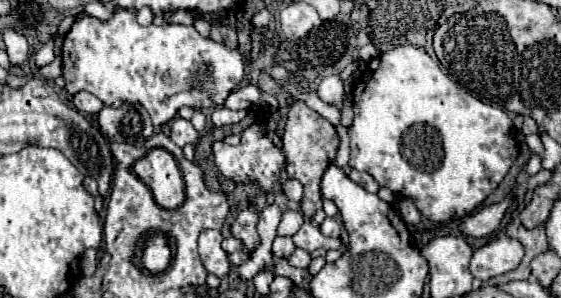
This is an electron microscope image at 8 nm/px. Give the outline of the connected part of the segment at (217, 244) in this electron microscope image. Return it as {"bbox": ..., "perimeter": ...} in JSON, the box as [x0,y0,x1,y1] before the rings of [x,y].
{"bbox":[198,230,230,276],"perimeter":[[[206,230],[198,238],[198,248],[200,248],[200,258],[210,274],[216,276],[228,276],[230,274],[230,262],[228,254],[222,248],[222,234],[220,230]]]}

